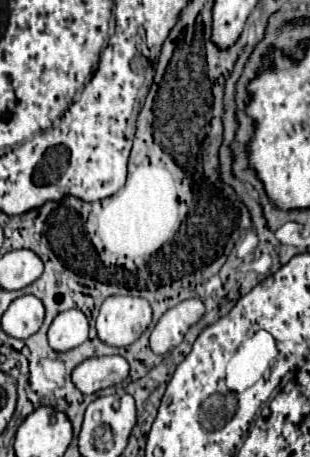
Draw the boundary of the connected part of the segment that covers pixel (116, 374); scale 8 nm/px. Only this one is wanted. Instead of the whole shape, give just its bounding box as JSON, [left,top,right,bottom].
[71,356,129,394]

